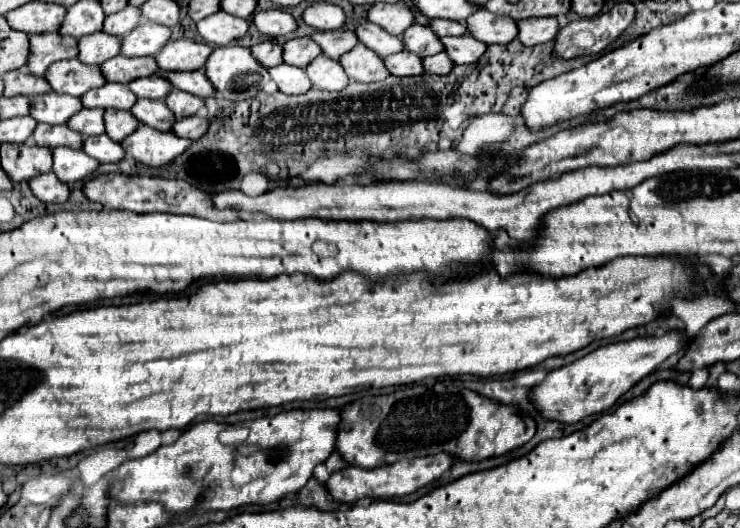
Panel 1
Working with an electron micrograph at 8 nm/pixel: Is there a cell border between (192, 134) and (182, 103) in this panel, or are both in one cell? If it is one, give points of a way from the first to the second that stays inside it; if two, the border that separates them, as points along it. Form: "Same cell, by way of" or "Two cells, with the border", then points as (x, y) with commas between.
Two cells, with the border (177, 119), (182, 118), (183, 116), (190, 116), (190, 114), (196, 114), (196, 110), (198, 110), (200, 106), (205, 105)

